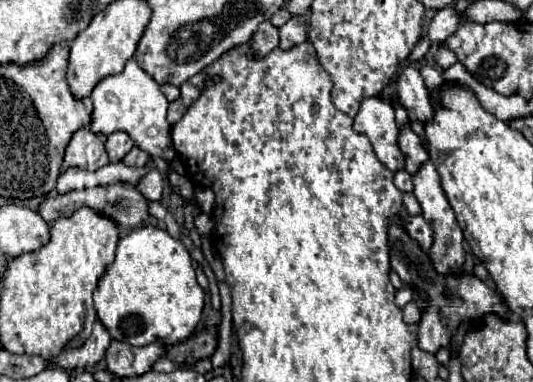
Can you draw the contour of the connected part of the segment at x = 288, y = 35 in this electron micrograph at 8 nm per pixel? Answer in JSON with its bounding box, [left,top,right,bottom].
[279,16,307,50]

